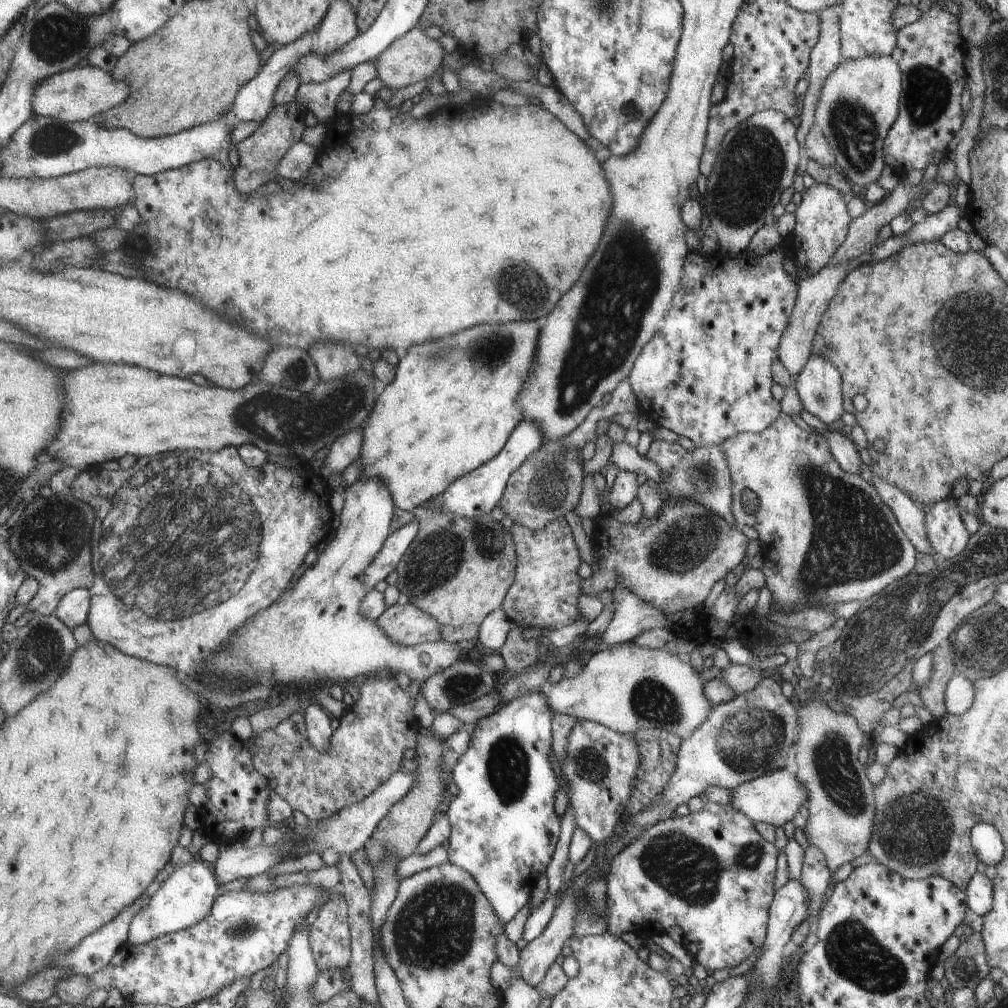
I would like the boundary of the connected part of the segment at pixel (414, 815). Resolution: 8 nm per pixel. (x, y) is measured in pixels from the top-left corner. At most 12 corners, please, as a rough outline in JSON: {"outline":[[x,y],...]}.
{"outline":[[417,734],[416,784],[377,824],[364,848],[373,867],[412,856],[444,788],[445,740]]}

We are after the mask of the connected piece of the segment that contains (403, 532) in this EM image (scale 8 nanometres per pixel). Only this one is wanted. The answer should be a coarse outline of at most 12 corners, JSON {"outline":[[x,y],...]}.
{"outline":[[414,520],[385,540],[365,571],[366,588],[374,589],[395,570],[416,538]]}

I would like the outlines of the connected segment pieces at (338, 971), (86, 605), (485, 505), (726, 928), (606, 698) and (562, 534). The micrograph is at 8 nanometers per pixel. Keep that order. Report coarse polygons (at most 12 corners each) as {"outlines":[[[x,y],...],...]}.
{"outlines":[[[349,968],[318,972],[314,1004],[350,991]],[[70,592],[55,612],[70,628],[90,620],[92,594]],[[523,420],[504,450],[439,494],[442,513],[489,514],[511,474],[542,446]],[[732,806],[612,860],[606,930],[678,925],[694,963],[764,944],[776,846]],[[615,644],[547,687],[554,714],[686,740],[714,708],[686,656]],[[566,518],[514,523],[516,582],[502,610],[522,628],[580,620],[584,564]]]}

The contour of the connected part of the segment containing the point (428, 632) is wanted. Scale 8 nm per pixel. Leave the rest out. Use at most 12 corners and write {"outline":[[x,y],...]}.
{"outline":[[410,602],[377,618],[406,646],[442,639],[442,624]]}

